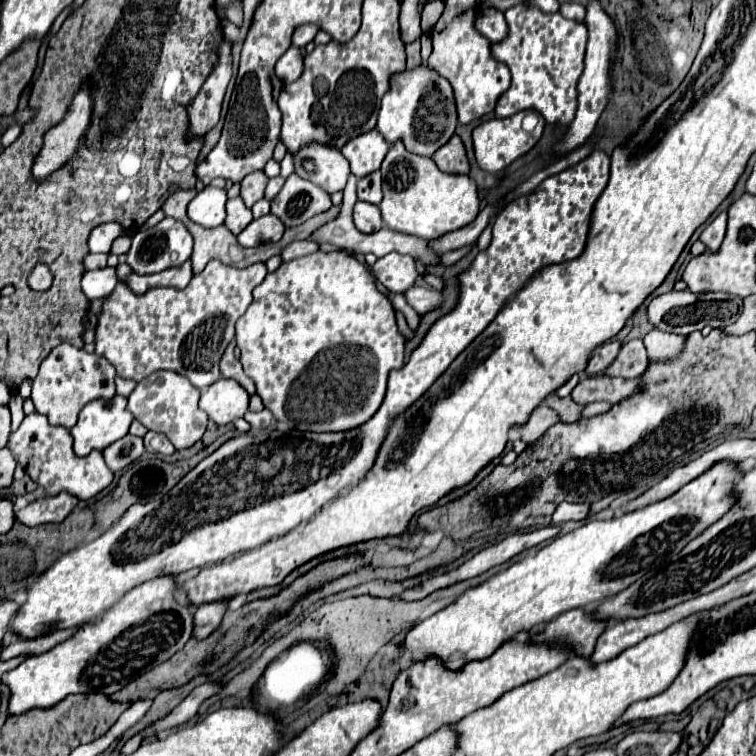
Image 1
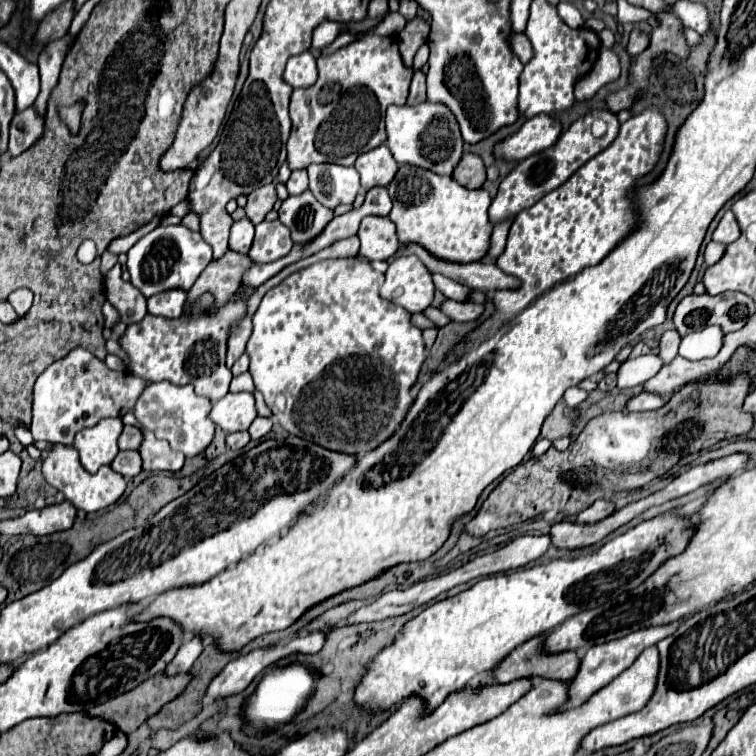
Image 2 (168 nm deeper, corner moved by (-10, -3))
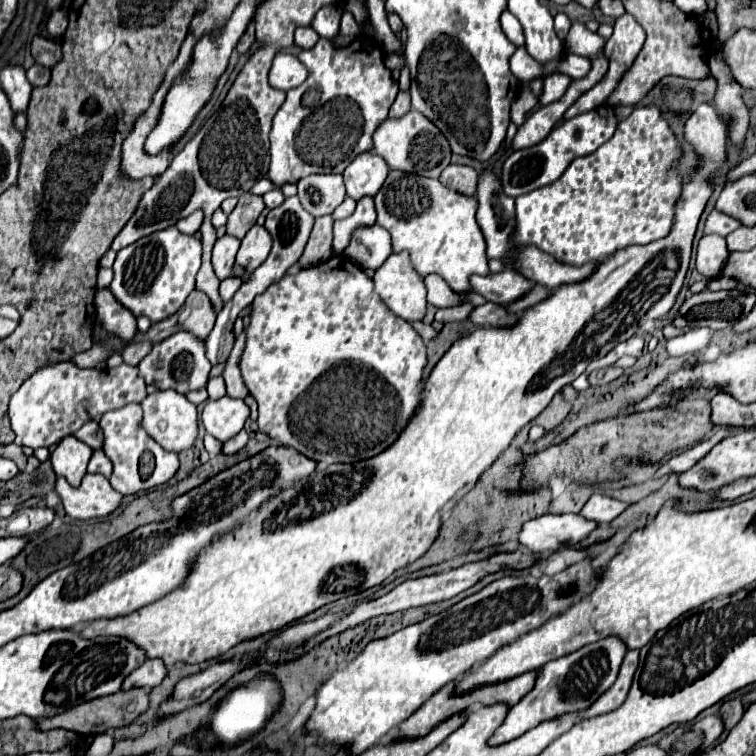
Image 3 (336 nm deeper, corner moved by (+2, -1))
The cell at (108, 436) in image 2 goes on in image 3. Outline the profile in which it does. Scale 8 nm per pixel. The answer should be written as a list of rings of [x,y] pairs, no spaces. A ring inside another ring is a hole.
[[[66,436],[50,456],[52,470],[56,472],[56,476],[66,478],[76,488],[80,486],[86,474],[90,456],[92,456],[92,448],[88,448],[86,444],[80,444],[80,440],[76,440],[74,436]]]

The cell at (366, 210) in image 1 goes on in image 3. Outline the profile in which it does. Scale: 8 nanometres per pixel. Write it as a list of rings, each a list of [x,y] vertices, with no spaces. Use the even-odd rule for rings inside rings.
[[[374,224],[372,228],[360,228],[346,248],[346,256],[360,268],[380,268],[392,254],[390,234]]]

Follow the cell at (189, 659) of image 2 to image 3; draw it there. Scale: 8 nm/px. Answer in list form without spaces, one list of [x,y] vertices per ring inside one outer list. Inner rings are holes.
[[[146,660],[130,676],[126,676],[120,690],[130,690],[130,688],[150,690],[156,684],[160,684],[164,680],[164,676],[166,676],[166,668],[164,668],[164,664],[160,664],[160,660]]]

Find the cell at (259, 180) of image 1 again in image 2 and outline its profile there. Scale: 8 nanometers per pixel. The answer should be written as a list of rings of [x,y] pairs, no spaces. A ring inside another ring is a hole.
[[[266,184],[262,188],[256,188],[254,192],[248,194],[246,216],[254,224],[260,224],[264,220],[264,216],[272,210],[274,202],[276,202],[276,188],[274,188],[274,184]]]

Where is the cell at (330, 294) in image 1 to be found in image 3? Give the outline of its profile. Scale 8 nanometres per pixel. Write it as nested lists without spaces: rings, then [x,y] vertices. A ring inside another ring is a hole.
[[[344,254],[332,256],[326,262],[320,262],[318,266],[302,270],[296,276],[284,276],[280,282],[272,284],[264,294],[260,294],[252,304],[252,316],[250,316],[250,326],[246,330],[246,336],[248,336],[248,340],[246,340],[242,360],[240,360],[240,370],[242,370],[246,388],[258,402],[260,432],[264,432],[270,438],[280,440],[280,444],[286,448],[294,448],[294,450],[302,452],[310,460],[326,462],[326,464],[338,464],[338,462],[354,464],[360,460],[368,460],[368,458],[384,452],[386,448],[390,448],[396,442],[396,438],[402,434],[402,430],[406,428],[410,418],[420,408],[420,400],[422,400],[420,384],[422,384],[422,374],[424,374],[426,362],[428,362],[426,346],[410,322],[392,314],[388,310],[388,306],[380,300],[380,296],[374,296],[372,280],[360,268],[356,268],[356,264],[352,264],[352,260],[348,260]]]

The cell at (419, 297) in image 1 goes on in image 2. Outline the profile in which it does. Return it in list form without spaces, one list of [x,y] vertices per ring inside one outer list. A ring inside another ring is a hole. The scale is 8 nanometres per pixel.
[[[444,300],[440,304],[440,312],[444,312],[450,320],[456,322],[468,322],[468,320],[476,320],[482,314],[482,306],[474,304],[474,302],[456,302],[456,300]]]

